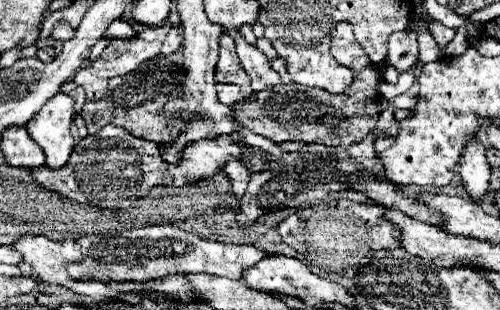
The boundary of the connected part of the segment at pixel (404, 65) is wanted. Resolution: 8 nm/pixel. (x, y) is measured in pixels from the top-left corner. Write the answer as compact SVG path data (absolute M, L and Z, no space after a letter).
M405 29L405 31L397 31L389 37L389 63L397 67L397 71L405 71L409 69L413 63L417 61L417 35L413 29Z

